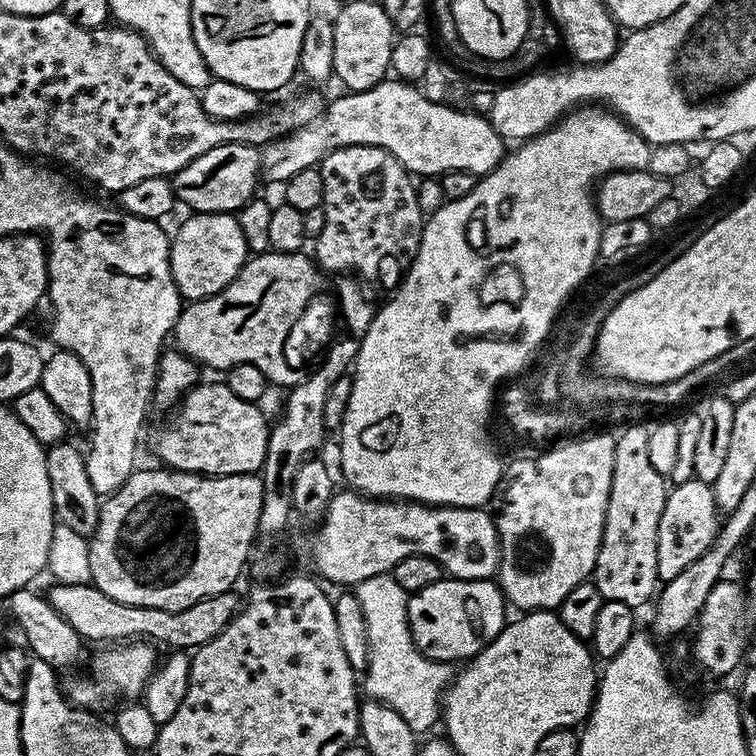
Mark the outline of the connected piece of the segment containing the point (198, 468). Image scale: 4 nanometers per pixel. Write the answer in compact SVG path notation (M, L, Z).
M197 383L196 387L184 393L184 399L169 415L173 416L169 418L164 433L156 440L156 452L160 455L159 463L177 472L198 472L202 476L259 473L264 466L270 431L270 420L260 413L261 405L238 398L238 394L234 394L234 390L230 390L227 383L204 383Z

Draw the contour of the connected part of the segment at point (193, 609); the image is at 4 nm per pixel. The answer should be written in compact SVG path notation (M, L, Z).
M53 583L52 589L46 592L49 603L62 619L70 624L77 631L77 634L84 642L90 640L108 640L104 642L151 642L153 645L165 644L168 650L195 650L206 642L218 638L226 626L240 612L242 607L242 596L236 590L214 594L210 598L202 598L202 602L194 602L186 610L171 612L170 610L154 610L150 606L126 606L122 602L114 602L114 598L106 598L102 590L98 590L95 584L58 584Z

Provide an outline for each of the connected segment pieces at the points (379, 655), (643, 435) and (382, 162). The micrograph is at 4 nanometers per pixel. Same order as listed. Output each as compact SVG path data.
M390 574L383 576L375 576L374 578L366 578L360 584L355 585L354 591L358 602L362 605L362 614L366 618L366 634L368 635L368 666L362 676L362 688L368 691L367 695L371 699L376 700L379 704L385 704L390 706L390 710L394 710L394 714L398 714L398 718L402 718L402 722L406 722L406 726L410 726L417 732L417 734L424 734L427 728L437 727L438 721L442 716L442 701L444 699L445 692L448 691L453 679L454 679L454 668L451 663L442 660L431 660L426 658L418 649L416 649L416 643L412 637L412 631L408 625L408 598L409 593L406 590L402 590L402 586L398 586L398 582Z
M636 424L624 433L616 436L614 450L614 470L608 509L604 519L604 533L600 543L600 553L596 559L594 582L605 600L626 602L633 610L640 610L644 603L651 601L658 592L658 522L662 522L662 510L666 506L666 498L670 491L665 477L654 470L649 457L650 434L645 425Z
M361 144L334 150L325 160L320 161L318 167L322 174L322 186L324 187L324 202L322 205L324 209L324 225L322 226L322 234L314 237L314 244L316 244L316 252L314 251L315 263L323 271L325 268L328 272L336 272L335 274L344 274L349 270L356 270L352 268L373 268L376 271L377 278L389 288L388 290L395 289L400 281L404 279L404 273L407 272L408 267L412 265L412 259L418 254L418 246L426 223L425 214L418 206L417 185L414 183L413 177L400 165L398 158L394 158L394 154L390 154L384 148L362 146Z

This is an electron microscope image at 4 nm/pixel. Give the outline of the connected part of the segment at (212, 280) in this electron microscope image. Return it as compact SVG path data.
M198 212L171 237L172 277L185 301L201 300L218 294L244 267L250 253L242 238L239 219L227 212Z

